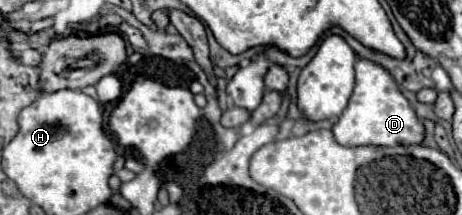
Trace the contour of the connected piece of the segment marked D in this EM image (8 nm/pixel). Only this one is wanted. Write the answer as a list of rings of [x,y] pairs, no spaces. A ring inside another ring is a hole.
[[[356,61],[356,83],[350,95],[348,107],[334,123],[332,133],[334,139],[344,147],[360,147],[360,145],[380,145],[380,147],[394,147],[394,145],[414,145],[422,143],[424,127],[416,119],[416,113],[408,99],[400,93],[392,75],[374,65],[370,61]]]

